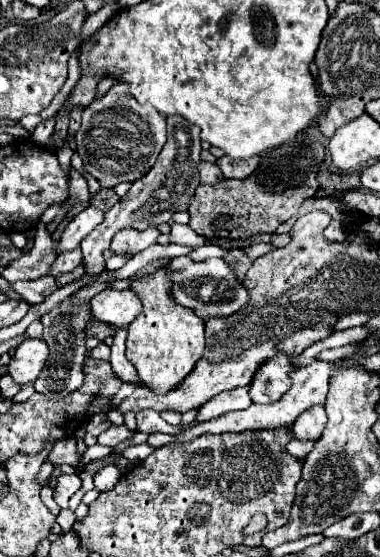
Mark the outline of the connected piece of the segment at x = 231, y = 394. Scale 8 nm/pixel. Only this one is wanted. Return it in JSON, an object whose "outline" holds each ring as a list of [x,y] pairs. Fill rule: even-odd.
{"outline":[[[235,387],[229,389],[217,397],[213,397],[209,403],[205,403],[199,411],[199,416],[195,419],[194,424],[203,421],[209,421],[211,417],[223,415],[227,411],[235,411],[235,409],[245,409],[249,407],[253,401],[249,397],[249,387]]]}

